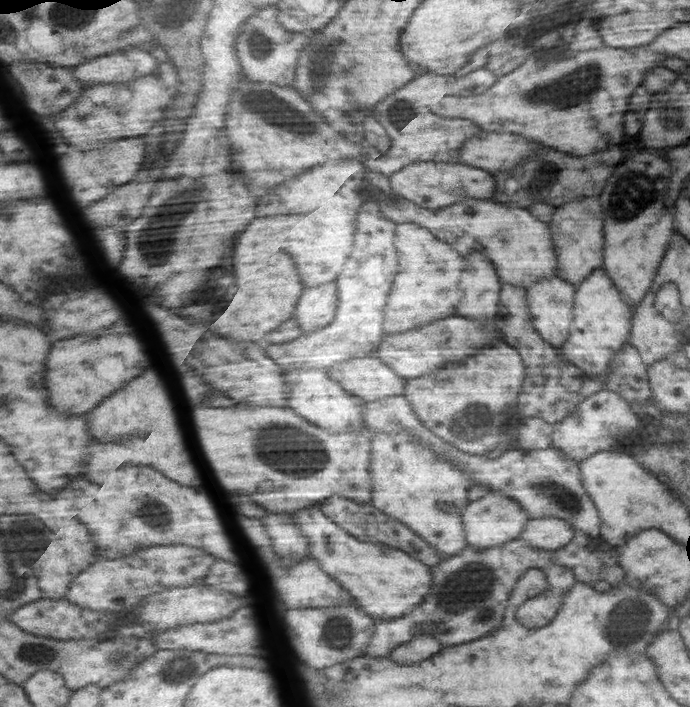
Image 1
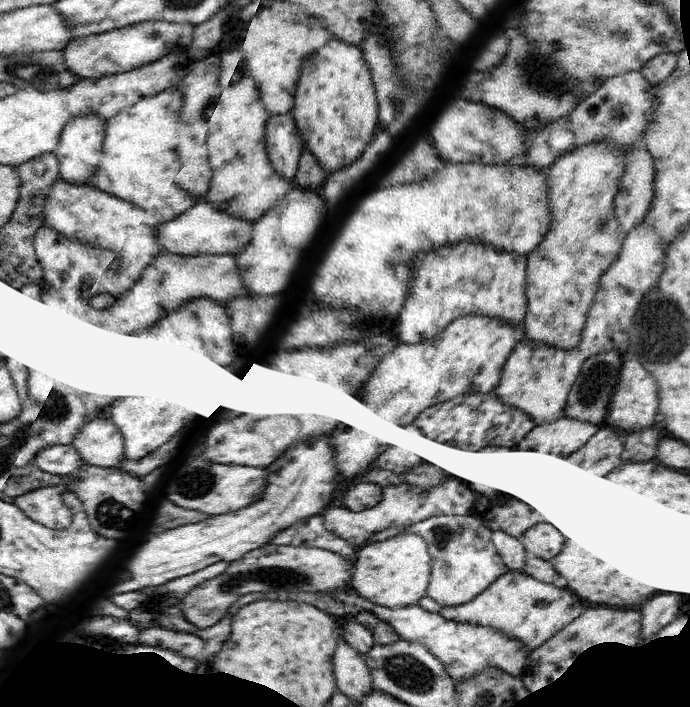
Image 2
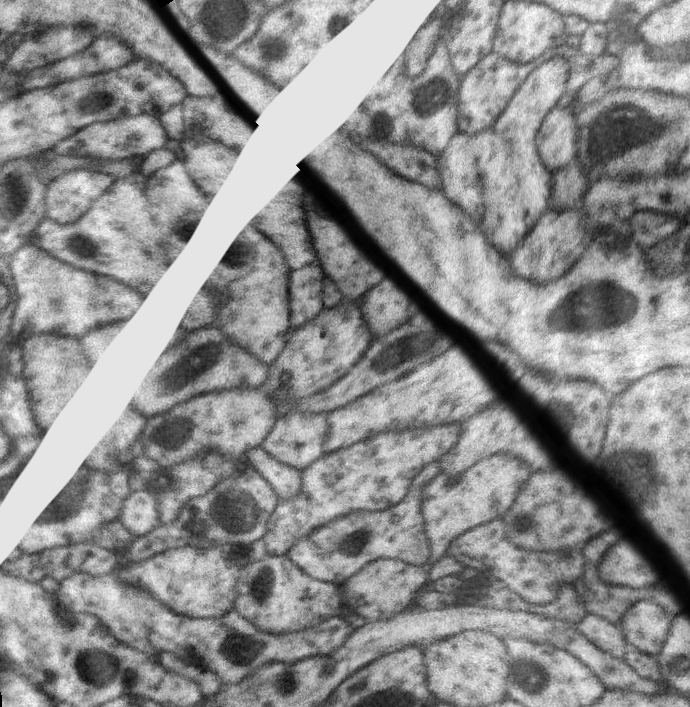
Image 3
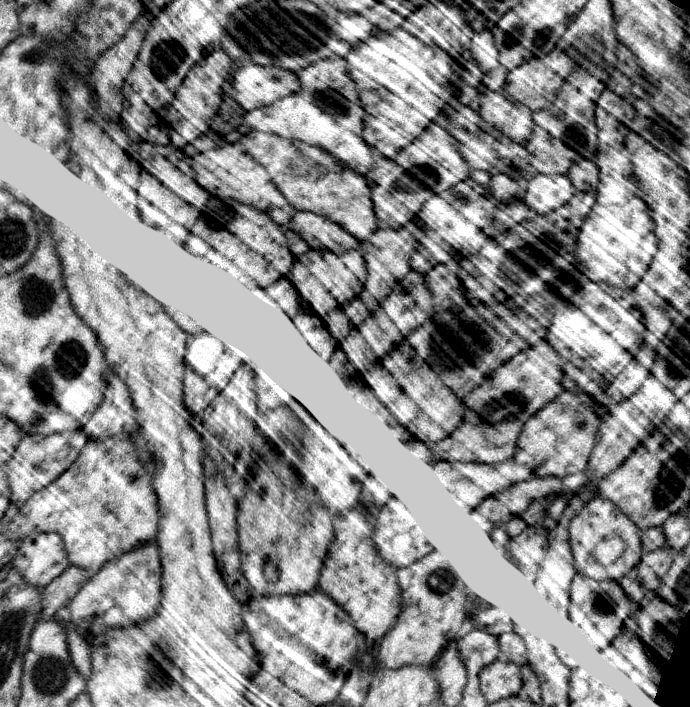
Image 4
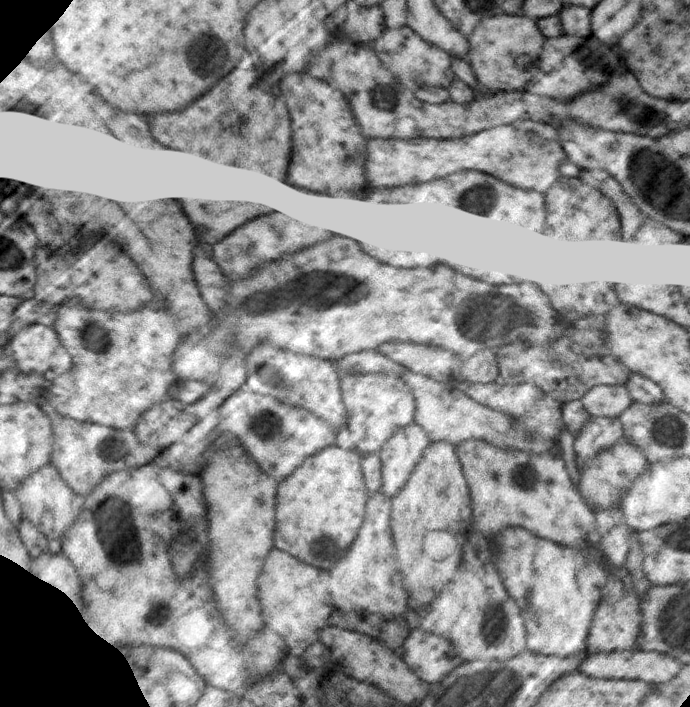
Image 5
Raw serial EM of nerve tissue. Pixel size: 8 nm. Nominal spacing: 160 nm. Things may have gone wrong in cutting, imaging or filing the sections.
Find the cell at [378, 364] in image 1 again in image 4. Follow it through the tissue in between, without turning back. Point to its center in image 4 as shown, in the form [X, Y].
[401, 183]

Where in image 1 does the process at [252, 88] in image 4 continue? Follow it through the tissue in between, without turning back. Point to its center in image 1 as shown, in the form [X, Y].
[479, 291]

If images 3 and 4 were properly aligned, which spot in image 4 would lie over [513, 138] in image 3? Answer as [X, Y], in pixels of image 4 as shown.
[58, 508]

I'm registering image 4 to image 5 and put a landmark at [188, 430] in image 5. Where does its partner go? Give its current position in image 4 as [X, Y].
[139, 419]

